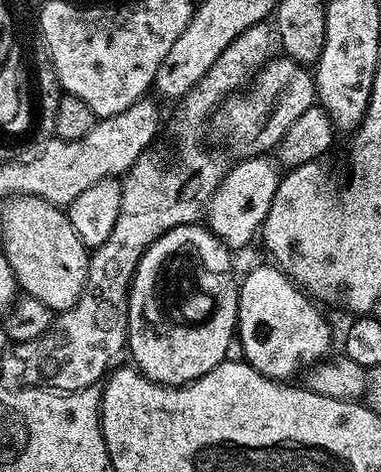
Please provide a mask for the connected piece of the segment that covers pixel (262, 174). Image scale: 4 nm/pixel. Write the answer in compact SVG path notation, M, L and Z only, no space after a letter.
M268 155L246 156L240 162L234 163L226 172L221 180L221 185L215 190L215 194L209 200L207 209L207 227L210 232L216 236L230 249L238 250L237 248L245 248L261 231L261 224L267 218L267 210L271 210L271 198L275 198L275 190L279 186L282 173L277 172L279 164L276 159L270 158Z

